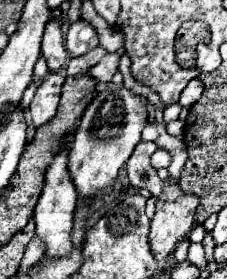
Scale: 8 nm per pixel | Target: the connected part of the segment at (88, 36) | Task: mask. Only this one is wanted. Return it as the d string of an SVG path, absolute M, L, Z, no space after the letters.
M76 21L66 33L66 49L72 57L80 57L98 45L96 29L86 21Z

